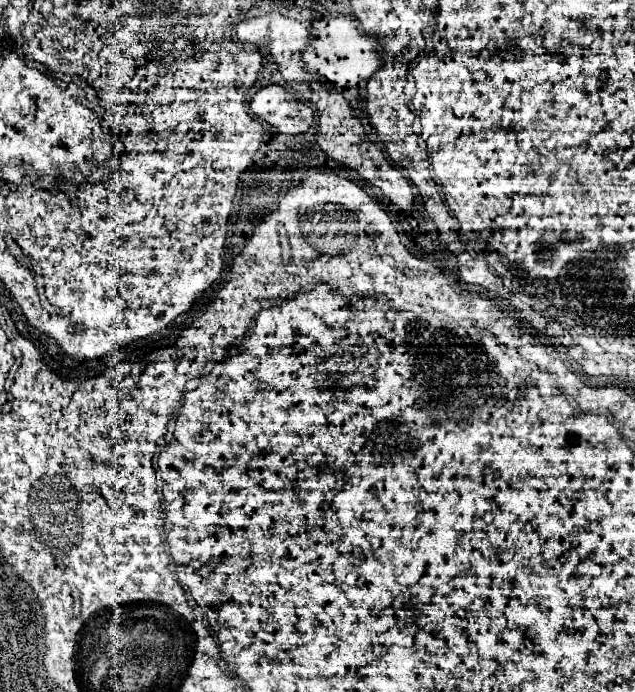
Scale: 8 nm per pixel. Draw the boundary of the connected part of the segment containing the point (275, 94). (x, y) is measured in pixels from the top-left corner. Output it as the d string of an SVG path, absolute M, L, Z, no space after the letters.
M278 84L258 90L252 98L252 110L280 134L304 134L314 126L314 112L308 104L292 98Z

